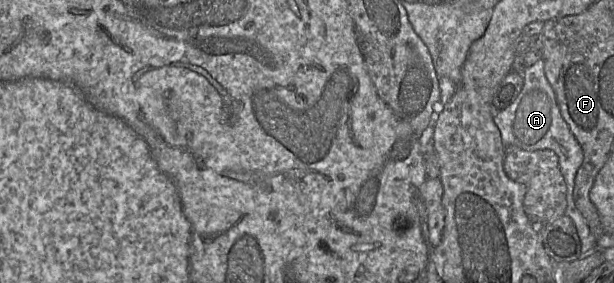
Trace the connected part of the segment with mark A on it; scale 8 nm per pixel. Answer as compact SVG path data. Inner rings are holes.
M542 59L522 73L523 87L515 100L505 109L494 111L493 121L498 128L505 148L516 147L525 151L550 150L558 157L560 172L566 185L567 206L565 216L573 222L579 240L581 254L592 253L598 247L598 240L591 233L586 220L577 210L573 200L575 176L582 164L583 153L563 120L554 90L549 84Z

